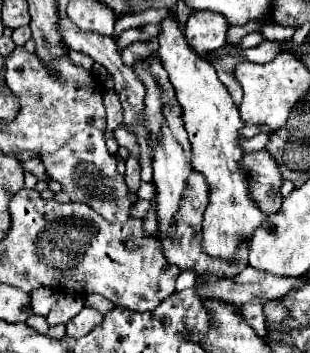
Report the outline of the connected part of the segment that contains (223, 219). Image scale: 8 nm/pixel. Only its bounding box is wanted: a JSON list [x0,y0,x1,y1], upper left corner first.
[157,17,265,263]

